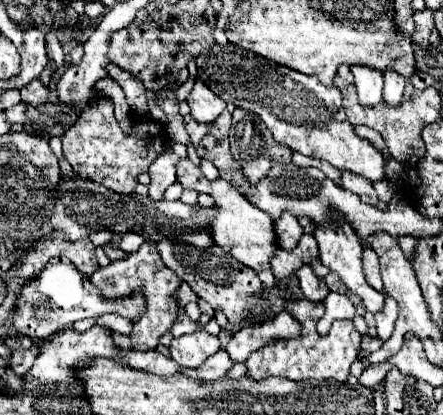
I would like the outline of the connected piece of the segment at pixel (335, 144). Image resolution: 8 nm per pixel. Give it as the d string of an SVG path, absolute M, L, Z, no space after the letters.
M215 44L215 50L199 54L199 62L195 64L199 70L199 78L219 98L259 114L259 118L263 118L279 144L285 144L305 156L327 160L339 170L351 170L367 178L369 182L387 180L387 158L383 150L375 148L373 142L355 134L353 126L347 122L339 88L327 88L315 76L305 76L291 68L279 66L235 44Z

